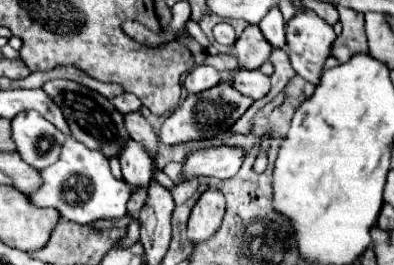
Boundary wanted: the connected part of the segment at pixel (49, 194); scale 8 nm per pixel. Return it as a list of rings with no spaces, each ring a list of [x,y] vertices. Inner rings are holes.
[[[72,136],[64,142],[60,160],[40,172],[42,186],[40,190],[28,194],[28,198],[34,202],[34,206],[40,208],[54,208],[60,212],[60,220],[70,220],[80,226],[92,224],[96,220],[104,218],[120,218],[126,214],[126,202],[130,200],[130,188],[116,180],[110,172],[110,164],[104,158],[104,154],[88,150],[84,144],[76,142]],[[64,190],[72,192],[76,196],[76,202],[68,202],[64,198]]]

